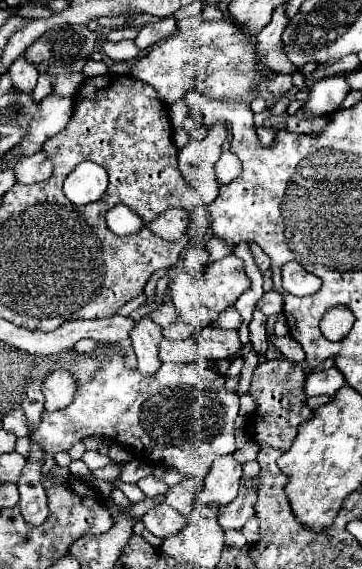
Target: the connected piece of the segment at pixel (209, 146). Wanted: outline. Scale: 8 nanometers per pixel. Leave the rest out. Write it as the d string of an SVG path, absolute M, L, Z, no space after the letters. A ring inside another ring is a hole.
M226 121L214 123L208 127L208 135L200 141L192 141L188 147L184 147L178 153L178 165L180 171L184 175L184 179L196 187L196 189L204 189L204 187L216 187L216 179L214 179L214 163L218 161L220 153L222 153L222 143L228 137L228 127ZM188 165L196 167L196 171L192 171L192 175L188 175Z

